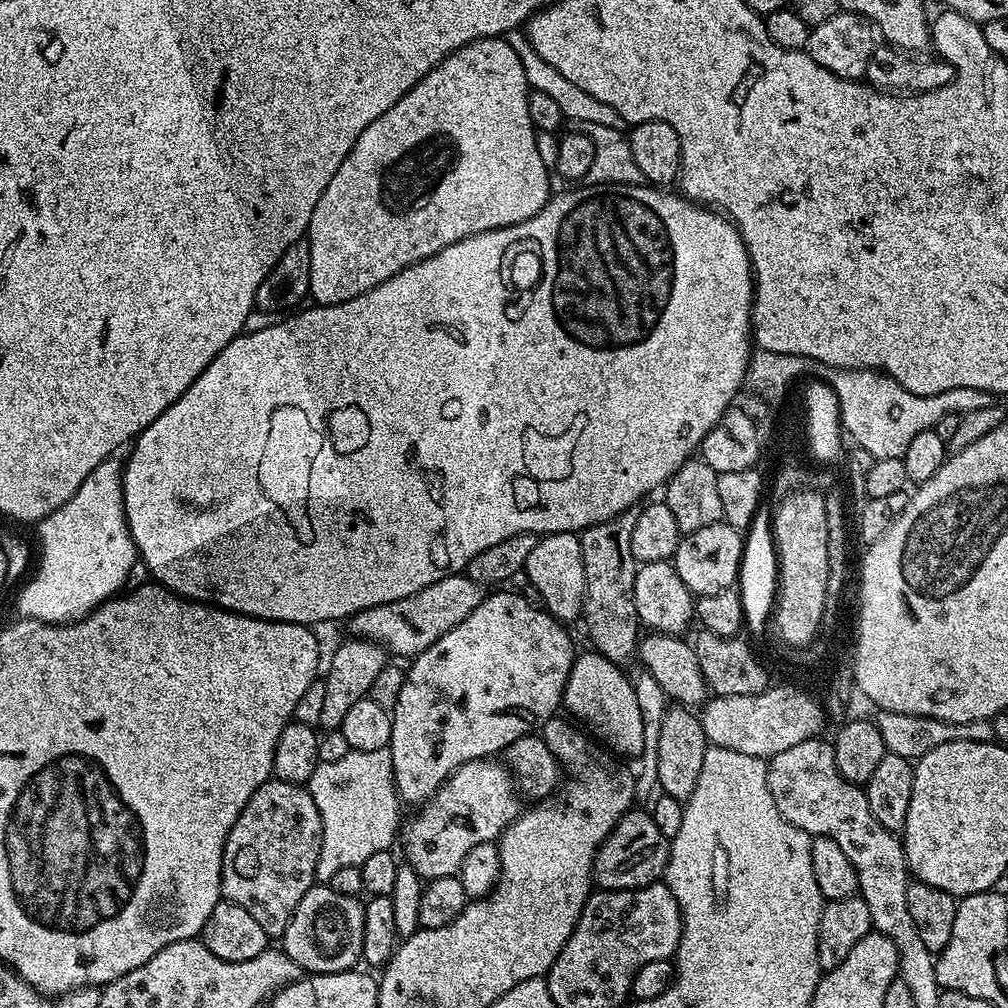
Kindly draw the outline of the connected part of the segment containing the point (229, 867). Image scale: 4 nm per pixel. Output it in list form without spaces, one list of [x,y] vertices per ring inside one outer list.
[[[270,778],[265,784],[258,786],[254,794],[250,794],[250,802],[246,802],[242,814],[238,814],[238,822],[234,822],[226,838],[222,854],[220,895],[248,911],[258,921],[258,926],[266,930],[269,938],[283,937],[298,902],[302,902],[304,895],[317,883],[316,867],[321,850],[322,818],[307,787]]]

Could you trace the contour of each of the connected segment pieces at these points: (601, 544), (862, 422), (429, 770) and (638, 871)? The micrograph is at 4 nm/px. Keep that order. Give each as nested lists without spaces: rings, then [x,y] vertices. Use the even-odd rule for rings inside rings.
[[[628,508],[606,522],[598,522],[579,533],[582,546],[582,566],[586,570],[586,594],[582,624],[588,627],[591,647],[610,662],[627,666],[638,656],[642,639],[642,625],[634,606],[634,578],[638,567],[634,550],[630,550],[630,538],[634,534],[634,522],[640,508]]]
[[[838,368],[831,375],[830,383],[838,398],[843,431],[849,437],[852,435],[853,441],[851,443],[855,447],[868,450],[873,455],[874,460],[903,458],[906,454],[906,446],[910,446],[910,441],[917,434],[933,431],[942,418],[960,416],[965,412],[982,410],[983,407],[990,407],[994,404],[993,393],[974,390],[973,388],[955,388],[954,390],[946,390],[942,394],[930,394],[929,396],[914,394],[903,388],[894,378],[870,368]]]
[[[508,590],[485,595],[470,618],[462,618],[454,630],[442,634],[438,642],[407,665],[402,694],[398,694],[396,707],[391,709],[390,745],[396,794],[405,805],[423,804],[458,766],[503,753],[510,742],[529,735],[535,724],[543,725],[561,711],[564,687],[574,661],[572,640],[564,629],[567,627],[526,597],[504,591]]]
[[[629,812],[614,826],[614,830],[600,844],[594,858],[592,878],[600,890],[626,890],[657,883],[668,864],[669,837],[648,812]]]

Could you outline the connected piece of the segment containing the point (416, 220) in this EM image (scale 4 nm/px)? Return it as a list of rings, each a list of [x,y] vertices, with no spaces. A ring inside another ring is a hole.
[[[487,36],[451,52],[438,67],[430,70],[430,74],[426,74],[426,78],[422,78],[422,82],[418,82],[409,92],[402,94],[402,98],[398,98],[398,102],[394,102],[394,106],[390,106],[390,110],[386,110],[382,118],[374,118],[374,122],[370,122],[370,126],[366,126],[362,134],[358,134],[358,142],[354,142],[342,166],[338,166],[334,178],[330,178],[330,186],[326,186],[322,198],[318,198],[318,206],[314,206],[314,214],[310,214],[306,239],[310,246],[308,291],[311,299],[316,299],[313,301],[317,305],[322,305],[358,298],[358,294],[366,294],[366,290],[386,282],[386,278],[394,278],[394,274],[406,270],[406,266],[422,262],[438,254],[438,250],[462,238],[482,234],[486,230],[514,226],[518,222],[526,222],[534,218],[538,210],[542,210],[542,206],[546,206],[546,202],[550,199],[550,191],[548,192],[550,170],[542,164],[541,155],[538,154],[537,130],[530,122],[529,91],[530,87],[518,54],[504,38]]]

